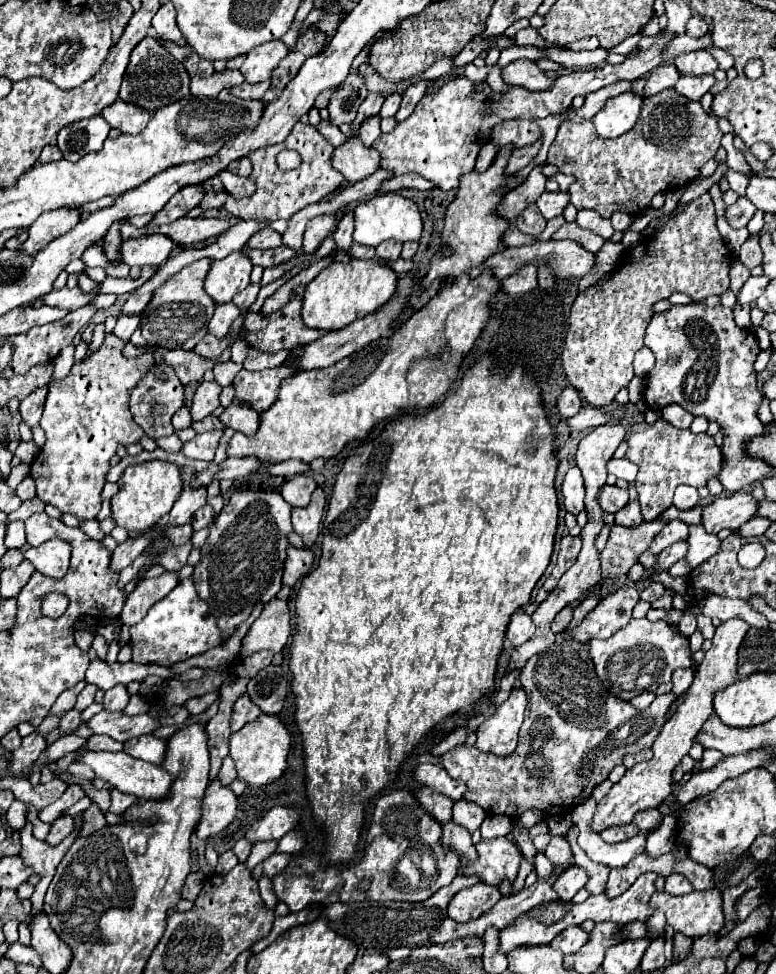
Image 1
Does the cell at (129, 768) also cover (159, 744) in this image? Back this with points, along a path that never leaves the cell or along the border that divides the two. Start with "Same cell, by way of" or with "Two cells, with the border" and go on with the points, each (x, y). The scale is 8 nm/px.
Two cells, with the border (123, 750), (131, 757), (161, 766)

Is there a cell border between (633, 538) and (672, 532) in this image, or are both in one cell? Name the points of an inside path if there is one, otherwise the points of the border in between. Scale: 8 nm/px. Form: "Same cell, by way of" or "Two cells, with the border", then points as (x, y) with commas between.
Two cells, with the border (649, 550), (650, 544), (653, 542), (653, 539), (663, 530), (663, 527), (665, 527), (667, 523), (670, 523), (674, 520), (681, 520), (689, 526)

